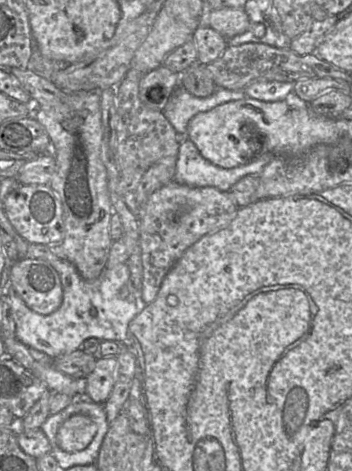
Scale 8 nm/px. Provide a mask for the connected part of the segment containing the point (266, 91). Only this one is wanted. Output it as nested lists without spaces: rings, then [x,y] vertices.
[[[254,81],[249,83],[244,89],[247,97],[252,99],[272,102],[283,101],[294,107],[310,107],[309,103],[299,98],[293,91],[294,82],[280,81]]]

